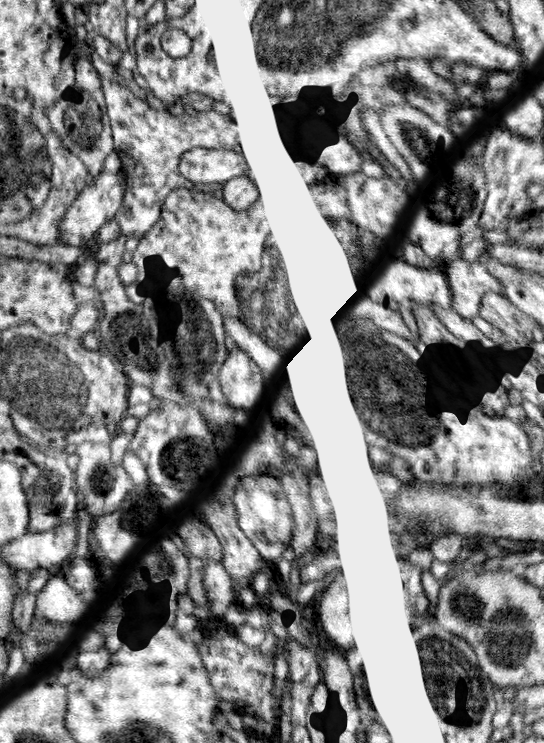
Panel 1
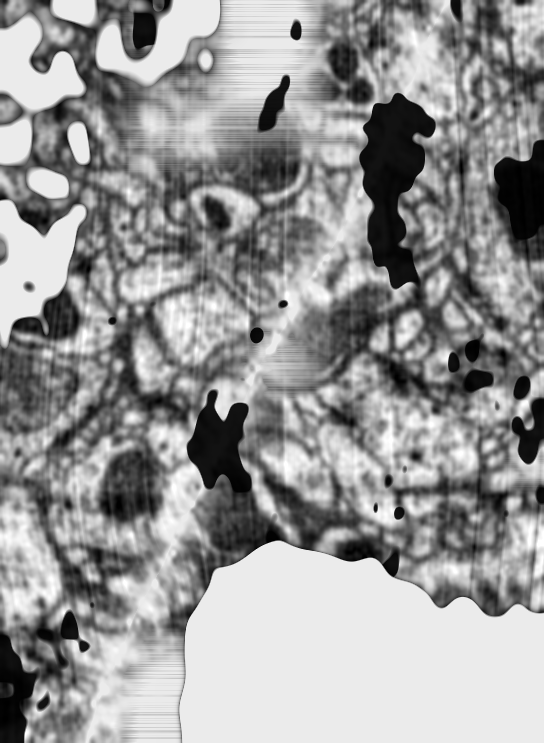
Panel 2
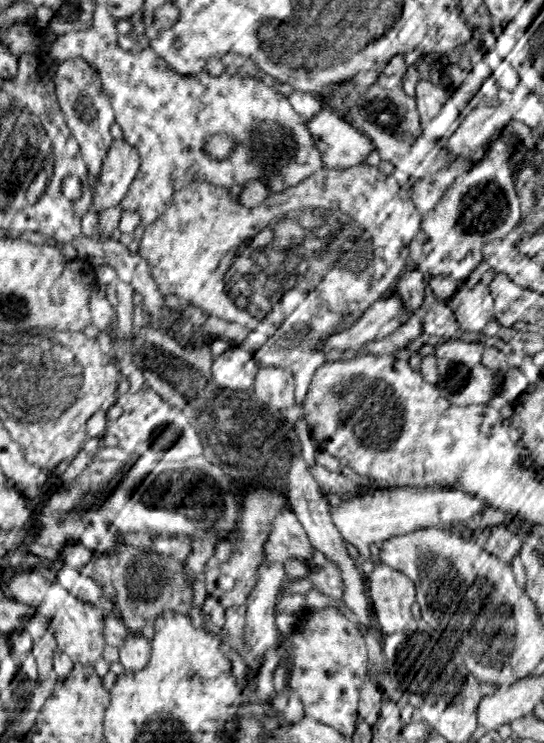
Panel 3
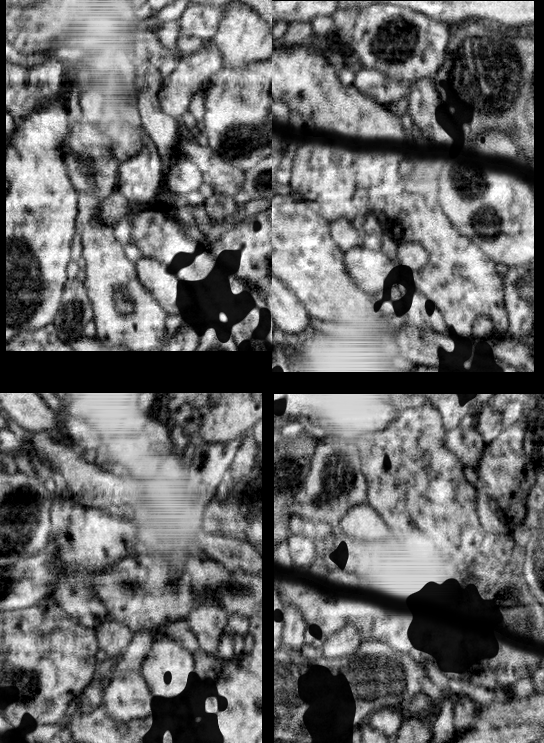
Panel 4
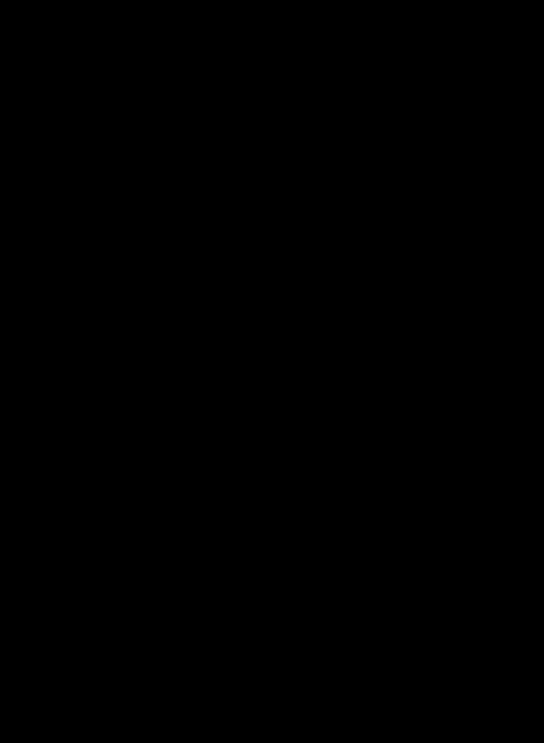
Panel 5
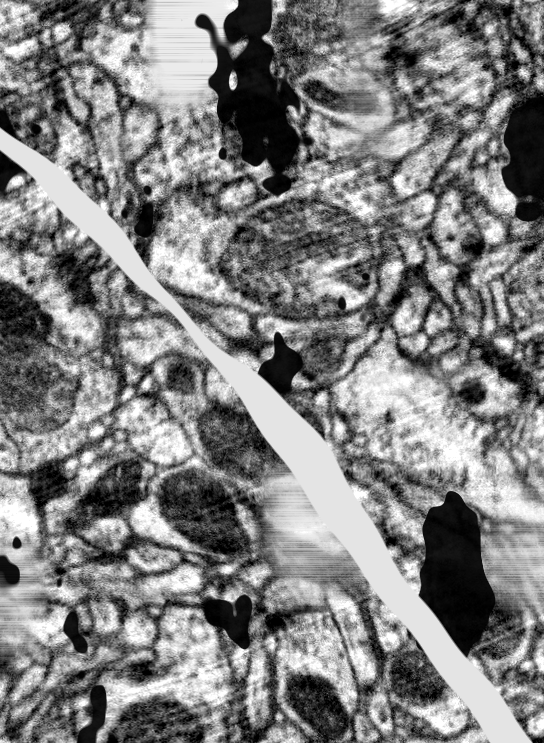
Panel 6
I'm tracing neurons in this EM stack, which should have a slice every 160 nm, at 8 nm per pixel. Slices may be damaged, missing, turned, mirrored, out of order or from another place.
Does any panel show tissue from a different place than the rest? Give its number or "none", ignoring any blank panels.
none

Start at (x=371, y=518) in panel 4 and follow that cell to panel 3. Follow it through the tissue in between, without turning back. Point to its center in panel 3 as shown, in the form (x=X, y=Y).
(x=344, y=146)

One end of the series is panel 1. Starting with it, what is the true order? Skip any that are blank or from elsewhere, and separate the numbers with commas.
1, 3, 6, 2, 4

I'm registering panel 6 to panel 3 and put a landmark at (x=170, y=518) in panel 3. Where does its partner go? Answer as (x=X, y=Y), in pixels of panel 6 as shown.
(x=173, y=527)

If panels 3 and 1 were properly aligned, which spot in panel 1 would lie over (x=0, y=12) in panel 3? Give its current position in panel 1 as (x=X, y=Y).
(x=7, y=26)

